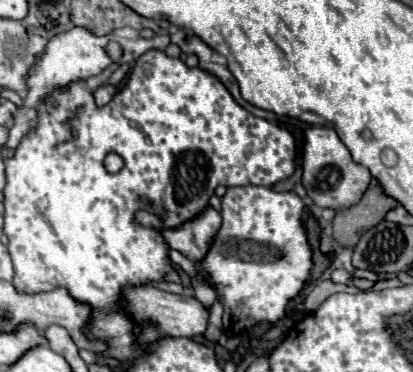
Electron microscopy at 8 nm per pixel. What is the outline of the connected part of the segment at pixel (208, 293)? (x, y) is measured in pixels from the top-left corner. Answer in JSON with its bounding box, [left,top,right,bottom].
[195,284,215,310]

